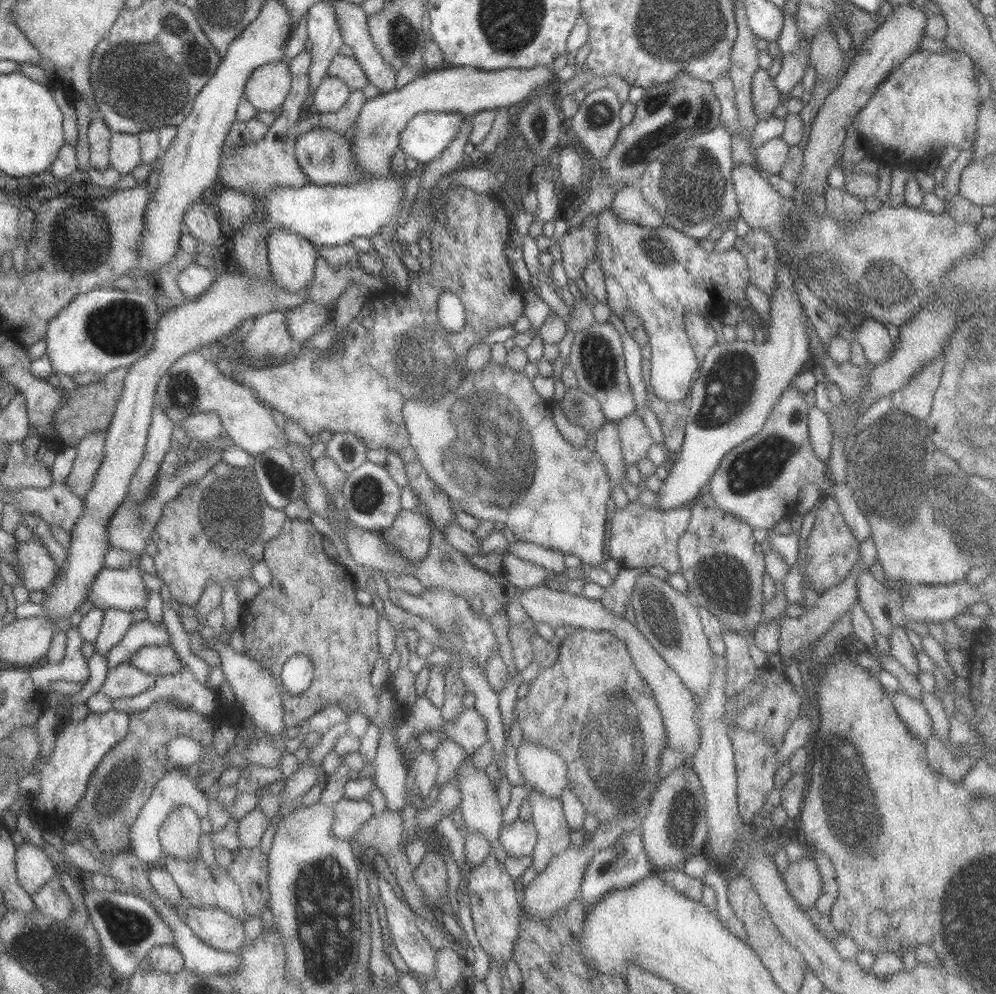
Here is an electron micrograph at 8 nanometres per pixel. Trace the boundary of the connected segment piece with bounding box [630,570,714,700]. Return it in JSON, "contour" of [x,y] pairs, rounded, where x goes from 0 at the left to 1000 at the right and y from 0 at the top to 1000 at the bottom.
{"contour":[[[646,573],[638,582],[633,612],[638,619],[639,633],[700,704],[711,691],[717,664],[716,656],[705,635],[704,623],[694,604],[678,595],[669,584],[661,582]]]}

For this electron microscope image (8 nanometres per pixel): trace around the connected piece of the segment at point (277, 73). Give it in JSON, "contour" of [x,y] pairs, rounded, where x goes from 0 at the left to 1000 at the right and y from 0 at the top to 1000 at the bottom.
{"contour":[[[285,62],[264,64],[248,77],[243,98],[257,114],[273,114],[284,103],[291,90],[288,65]]]}

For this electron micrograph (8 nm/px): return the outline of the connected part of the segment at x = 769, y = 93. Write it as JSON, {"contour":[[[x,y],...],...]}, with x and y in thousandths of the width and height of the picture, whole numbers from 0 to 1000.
{"contour":[[[760,67],[753,82],[755,110],[761,122],[772,120],[776,110],[784,101],[770,70]]]}

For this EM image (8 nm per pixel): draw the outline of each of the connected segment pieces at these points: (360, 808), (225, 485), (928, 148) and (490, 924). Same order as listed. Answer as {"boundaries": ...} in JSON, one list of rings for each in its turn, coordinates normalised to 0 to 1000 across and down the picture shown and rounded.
{"boundaries":[[[[343,803],[335,809],[333,838],[350,847],[353,839],[372,821],[372,810],[368,803],[350,805]]],[[[218,467],[196,487],[182,491],[179,499],[164,509],[151,541],[158,552],[158,557],[153,559],[157,579],[166,587],[176,606],[194,612],[209,586],[220,588],[222,592],[229,586],[252,580],[251,573],[255,565],[263,563],[264,550],[281,538],[287,523],[284,513],[275,513],[266,508],[251,471],[238,472]]],[[[922,50],[909,58],[885,85],[882,85],[874,99],[855,121],[854,129],[864,137],[870,157],[897,167],[922,171],[935,163],[943,149],[956,147],[963,152],[973,150],[976,153],[976,141],[984,108],[978,67],[969,54],[957,50],[933,54]]],[[[496,858],[489,860],[479,871],[472,874],[470,881],[470,903],[475,936],[484,956],[499,972],[506,972],[514,962],[517,946],[521,946],[521,928],[525,924],[521,898],[517,897],[515,884],[507,877],[504,867]]]]}

